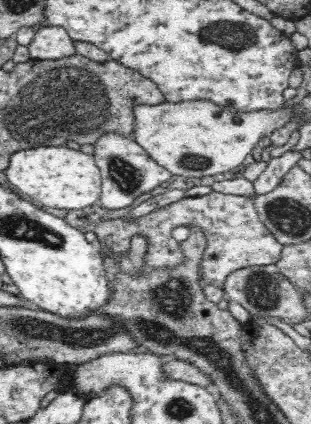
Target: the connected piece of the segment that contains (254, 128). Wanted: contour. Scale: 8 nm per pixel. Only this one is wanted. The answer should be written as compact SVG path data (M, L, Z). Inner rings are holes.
M165 101L155 106L136 106L134 112L134 142L144 148L162 167L171 171L172 175L203 178L233 171L239 165L249 162L250 154L259 140L290 121L292 105L286 104L279 110L242 114L230 107L220 107L208 101Z

